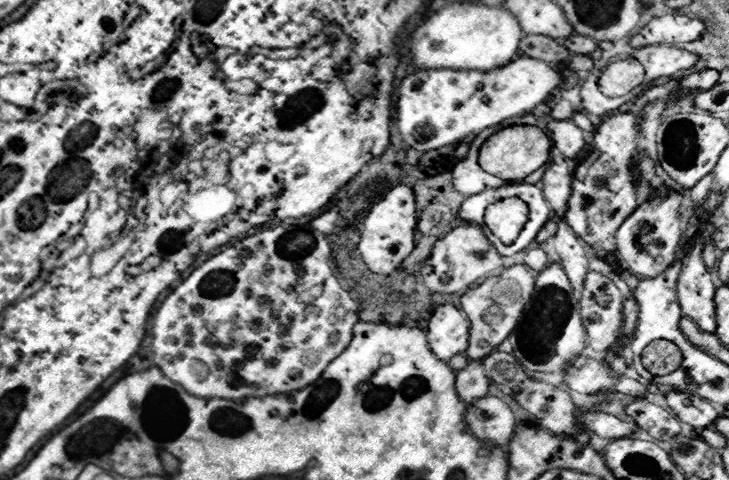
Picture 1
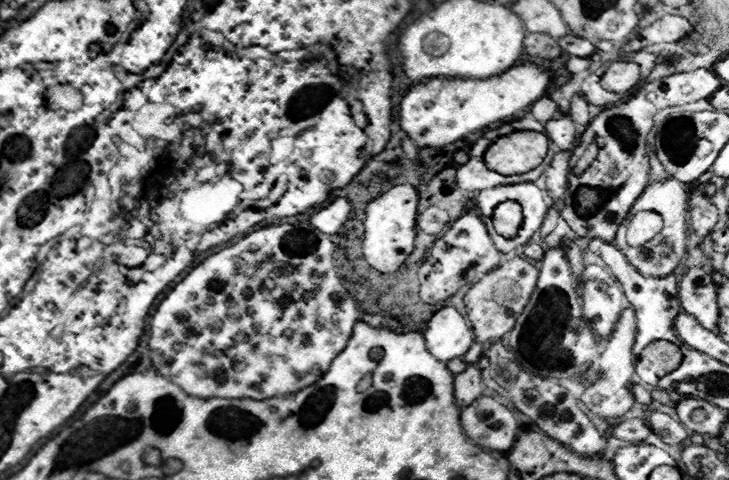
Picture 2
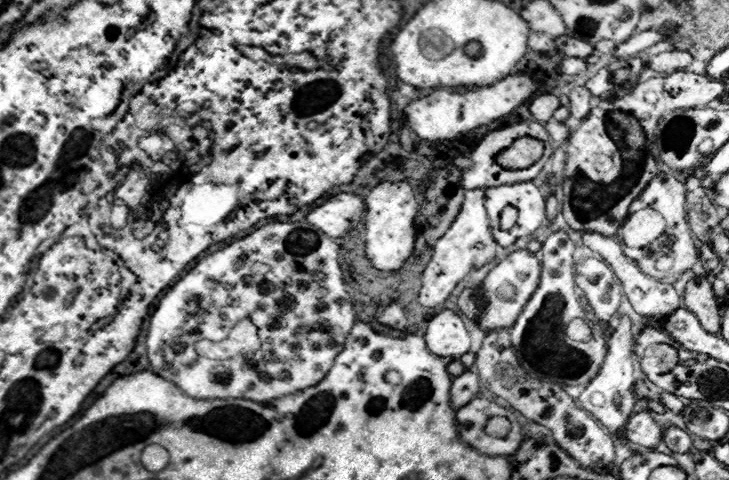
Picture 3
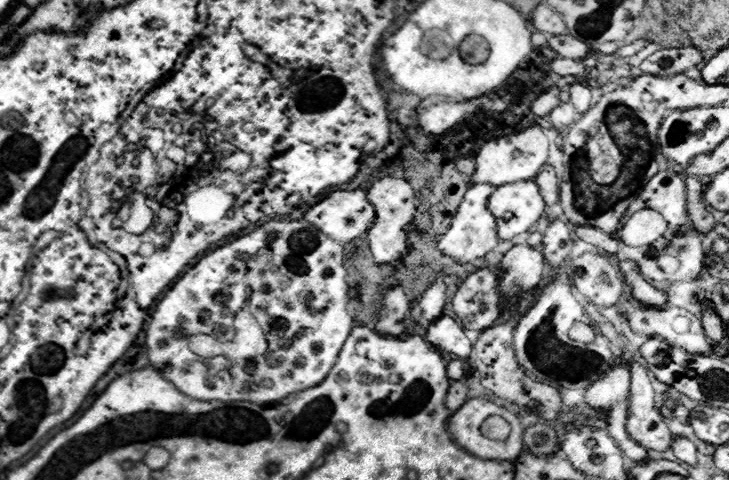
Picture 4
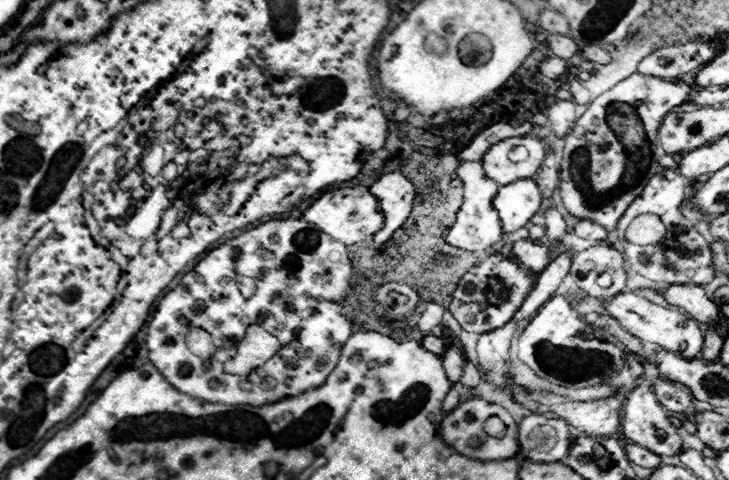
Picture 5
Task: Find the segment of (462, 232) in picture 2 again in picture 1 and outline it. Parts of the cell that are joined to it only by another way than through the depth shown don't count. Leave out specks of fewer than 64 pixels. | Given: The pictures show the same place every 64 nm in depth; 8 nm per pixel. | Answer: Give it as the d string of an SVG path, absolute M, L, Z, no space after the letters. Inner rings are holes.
M460 224L454 230L450 230L442 240L438 240L432 248L430 258L424 262L420 274L424 284L432 290L432 292L440 292L440 294L452 294L458 290L468 288L470 284L474 284L478 278L484 278L486 274L496 274L504 268L502 256L496 252L496 248L488 242L488 238L484 236L480 226L474 224Z

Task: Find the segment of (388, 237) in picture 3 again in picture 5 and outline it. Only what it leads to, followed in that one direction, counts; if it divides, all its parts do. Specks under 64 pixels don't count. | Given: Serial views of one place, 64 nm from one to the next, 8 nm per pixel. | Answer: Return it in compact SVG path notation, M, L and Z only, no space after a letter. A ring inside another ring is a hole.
M400 172L384 174L370 186L370 192L376 196L380 212L384 214L384 228L372 236L374 246L382 250L392 234L408 220L416 192L412 182L408 182L408 178L404 178Z

